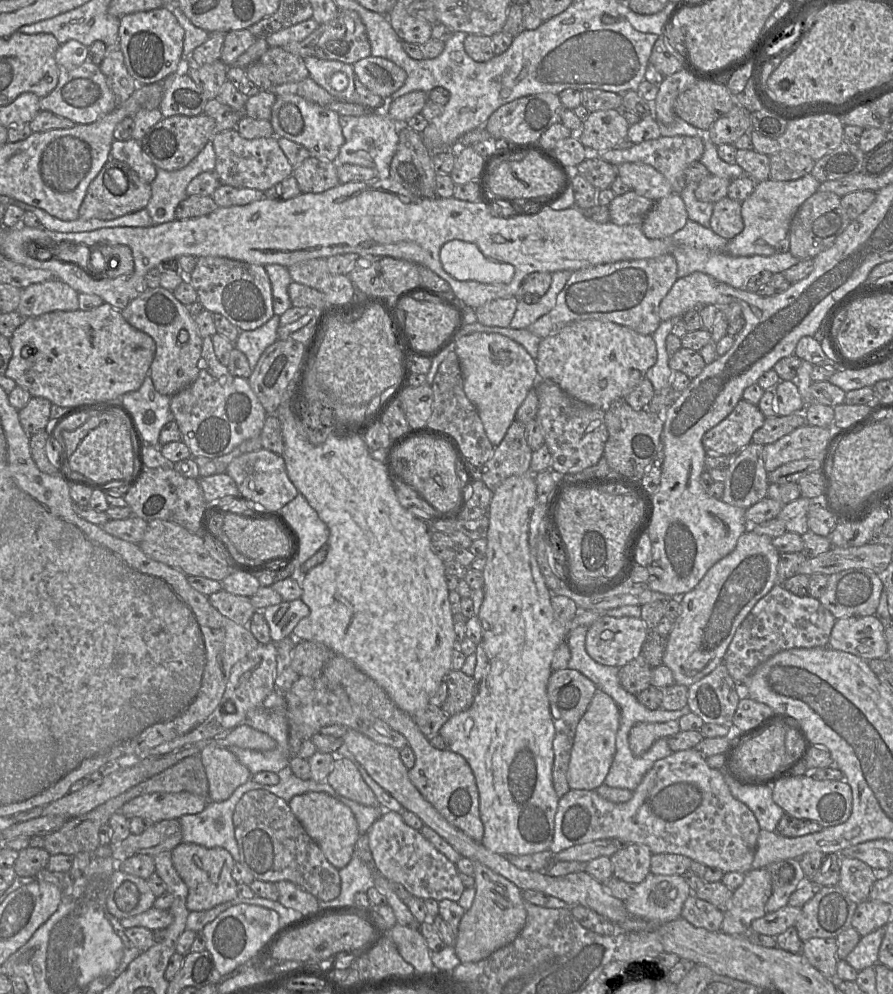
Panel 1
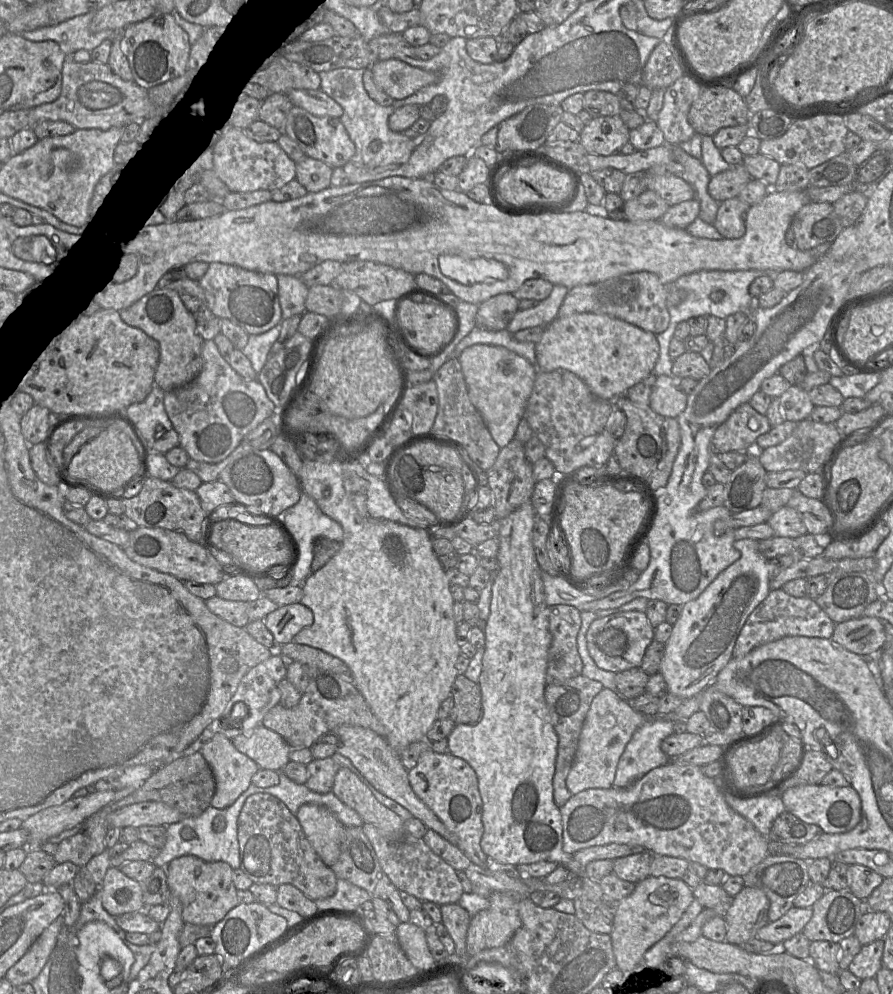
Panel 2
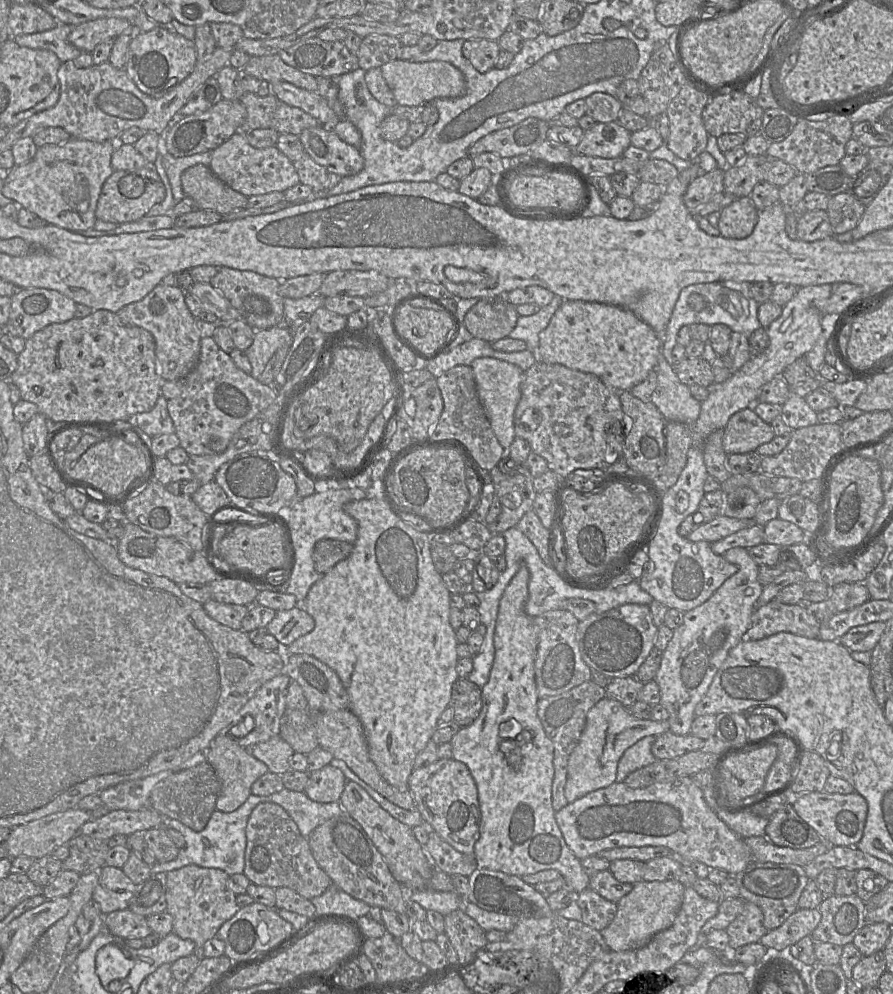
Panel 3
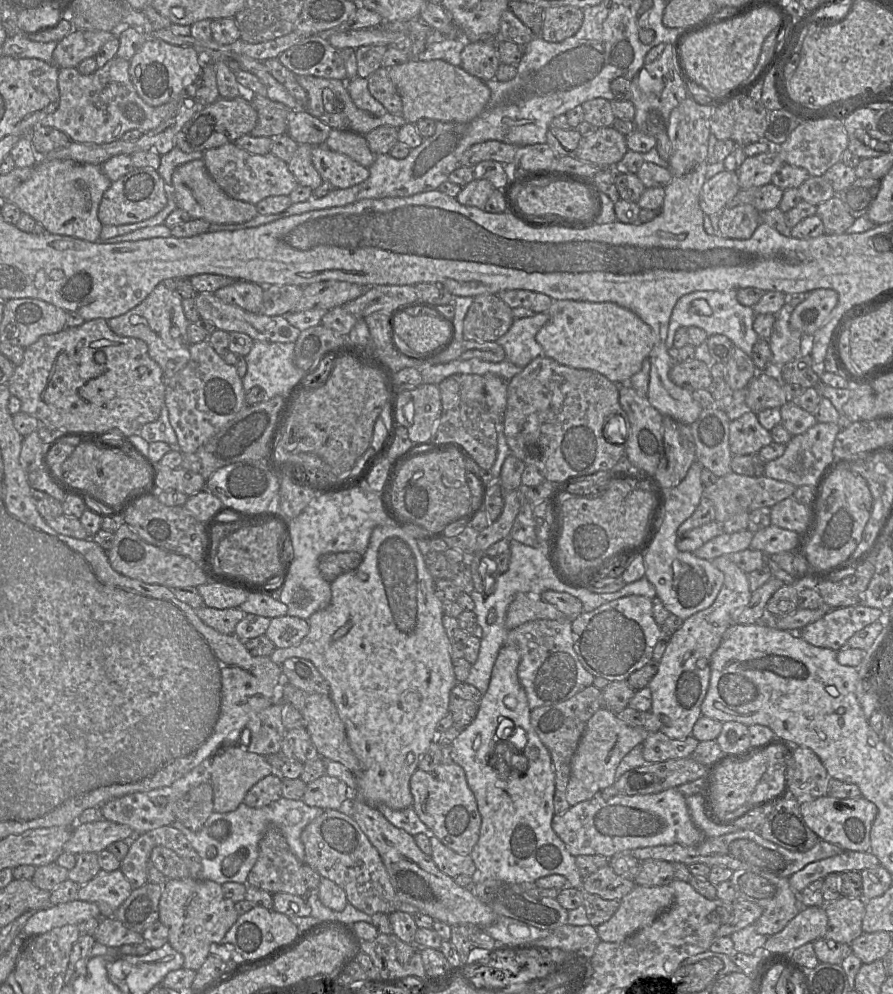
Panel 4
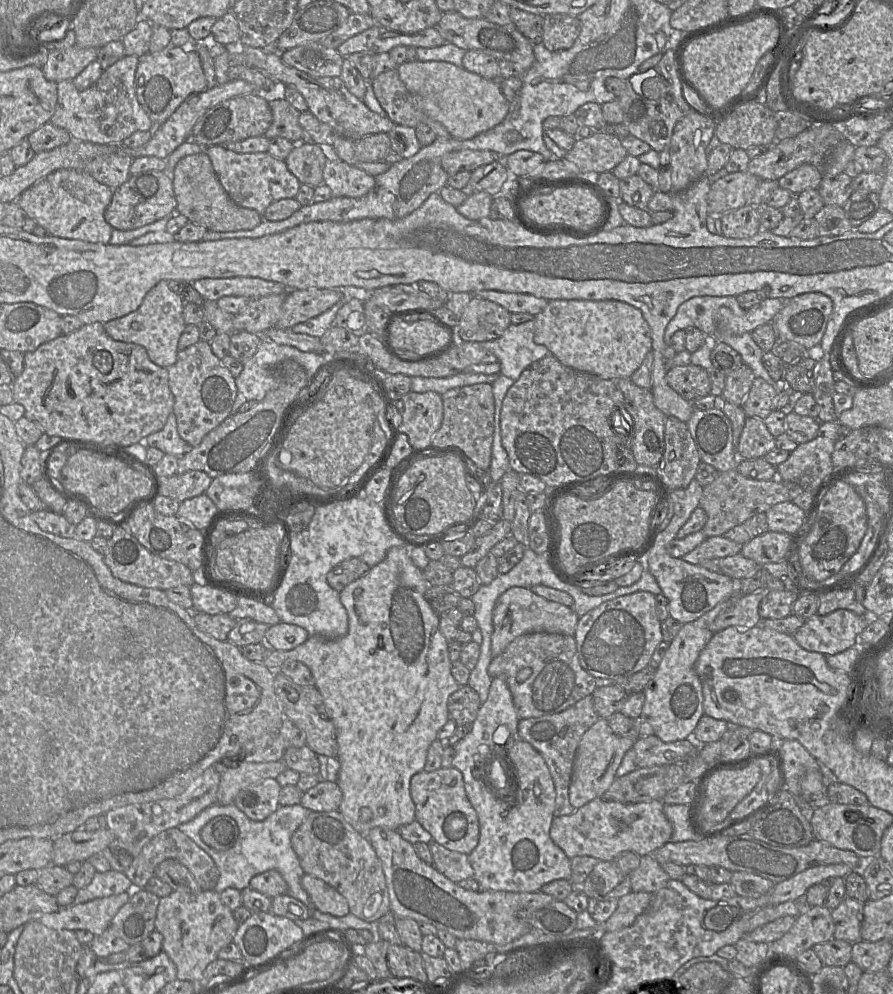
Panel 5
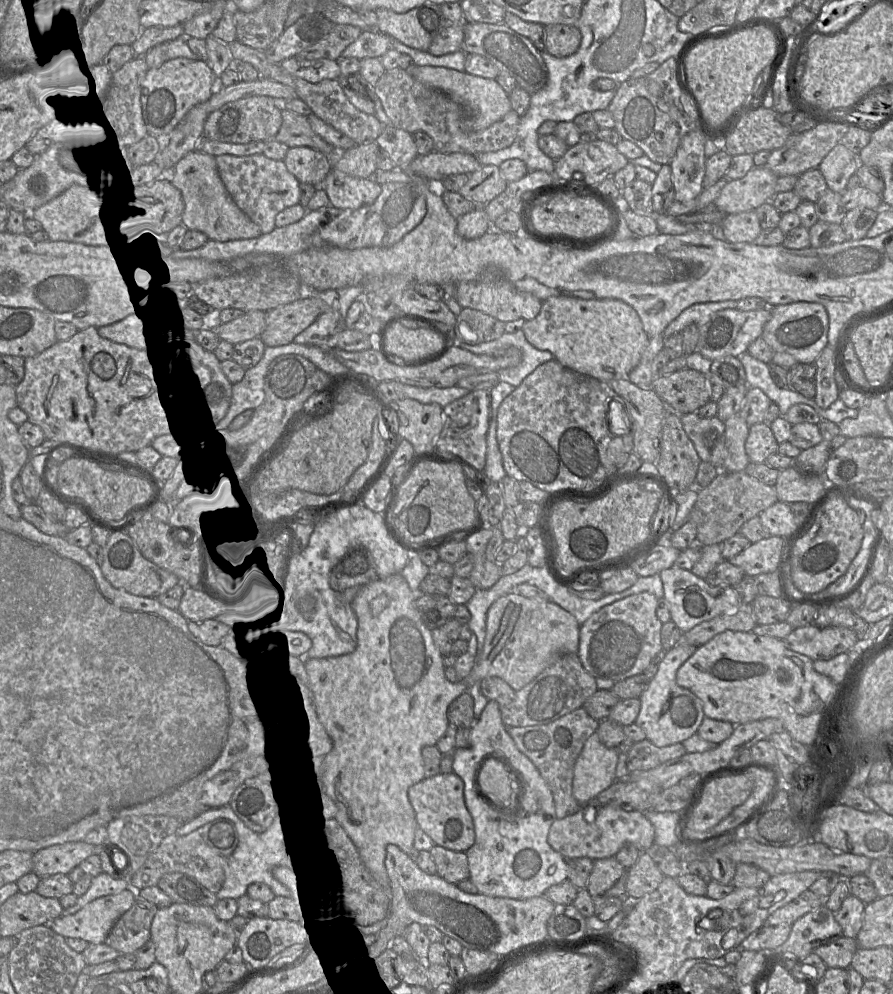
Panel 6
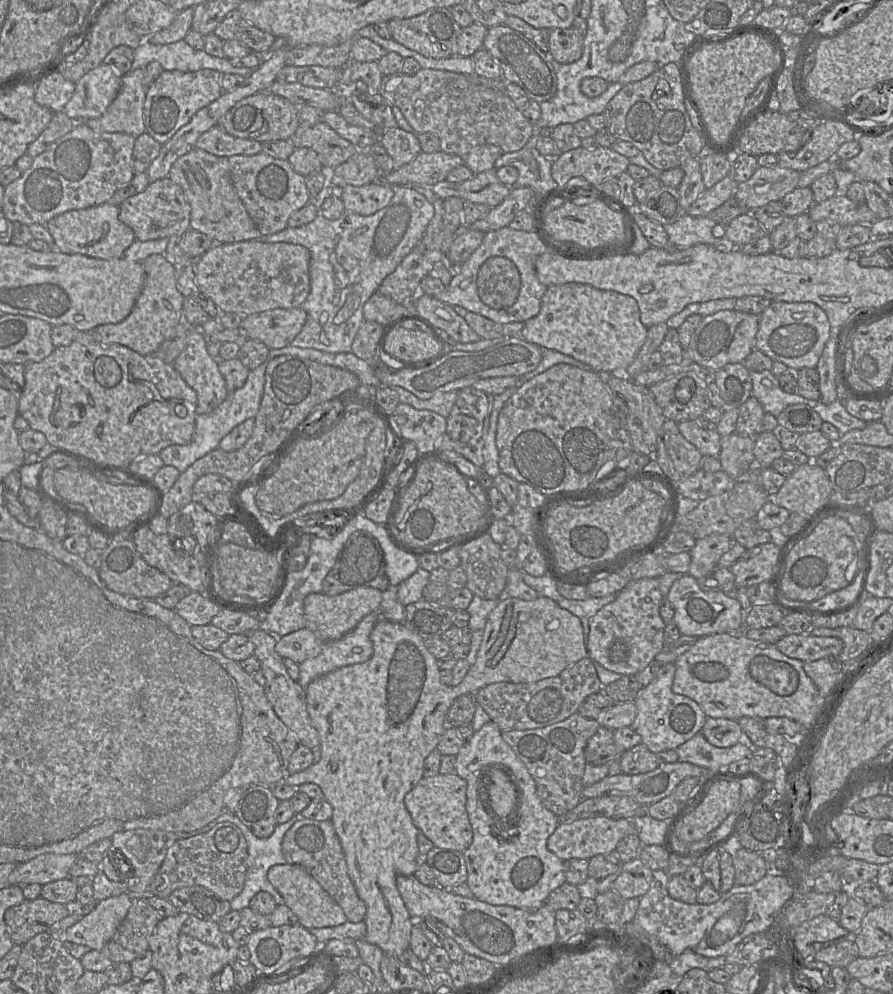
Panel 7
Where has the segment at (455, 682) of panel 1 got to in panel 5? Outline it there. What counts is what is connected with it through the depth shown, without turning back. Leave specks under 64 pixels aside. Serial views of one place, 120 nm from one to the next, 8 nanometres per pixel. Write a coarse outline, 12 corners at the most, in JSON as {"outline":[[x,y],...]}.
{"outline":[[462,685],[448,699],[449,718],[471,727],[481,707],[478,693]]}

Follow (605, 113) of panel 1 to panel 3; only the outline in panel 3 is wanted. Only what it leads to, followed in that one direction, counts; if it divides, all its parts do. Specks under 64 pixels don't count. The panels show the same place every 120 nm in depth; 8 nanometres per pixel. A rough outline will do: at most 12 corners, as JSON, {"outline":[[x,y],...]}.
{"outline":[[617,121],[584,131],[575,153],[617,158],[631,132]]}

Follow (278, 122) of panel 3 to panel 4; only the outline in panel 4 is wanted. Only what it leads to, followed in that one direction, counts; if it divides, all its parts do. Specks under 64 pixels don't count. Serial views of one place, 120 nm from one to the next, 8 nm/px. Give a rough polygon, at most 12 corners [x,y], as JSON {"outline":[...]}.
{"outline":[[306,109],[289,111],[286,134],[324,145],[331,127]]}

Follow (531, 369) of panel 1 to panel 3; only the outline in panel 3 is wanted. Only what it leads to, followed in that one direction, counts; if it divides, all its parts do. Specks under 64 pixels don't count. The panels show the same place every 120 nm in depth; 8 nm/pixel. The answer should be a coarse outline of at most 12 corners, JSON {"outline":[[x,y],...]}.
{"outline":[[492,357],[472,361],[476,391],[509,457],[524,371]]}

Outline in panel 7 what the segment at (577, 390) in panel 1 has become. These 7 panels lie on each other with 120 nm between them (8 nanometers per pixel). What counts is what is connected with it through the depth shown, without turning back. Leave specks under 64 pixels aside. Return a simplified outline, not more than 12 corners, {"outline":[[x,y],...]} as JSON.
{"outline":[[548,287],[526,342],[625,375],[647,337],[634,298]]}

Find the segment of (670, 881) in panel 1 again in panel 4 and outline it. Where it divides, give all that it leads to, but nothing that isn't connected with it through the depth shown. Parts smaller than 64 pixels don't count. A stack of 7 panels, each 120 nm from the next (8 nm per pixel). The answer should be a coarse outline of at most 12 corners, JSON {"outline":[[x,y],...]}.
{"outline":[[635,885],[601,941],[622,942],[651,925],[673,902],[673,889]]}

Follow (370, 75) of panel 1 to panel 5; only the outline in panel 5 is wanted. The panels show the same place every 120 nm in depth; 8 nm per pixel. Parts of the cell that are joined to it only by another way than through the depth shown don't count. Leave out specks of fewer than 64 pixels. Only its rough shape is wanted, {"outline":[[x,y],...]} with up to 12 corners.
{"outline":[[444,61],[404,62],[414,106],[450,136],[500,124],[499,82]]}

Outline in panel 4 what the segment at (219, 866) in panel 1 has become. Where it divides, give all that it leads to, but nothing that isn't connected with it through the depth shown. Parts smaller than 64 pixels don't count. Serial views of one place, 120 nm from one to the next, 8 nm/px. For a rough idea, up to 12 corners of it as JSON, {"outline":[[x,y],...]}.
{"outline":[[168,879],[159,921],[198,971],[239,917],[222,885]]}

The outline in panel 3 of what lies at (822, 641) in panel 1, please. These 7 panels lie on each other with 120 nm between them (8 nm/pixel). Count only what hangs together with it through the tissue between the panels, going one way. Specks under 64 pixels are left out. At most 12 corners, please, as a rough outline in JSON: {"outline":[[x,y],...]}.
{"outline":[[773,599],[755,609],[743,640],[779,632],[818,639],[805,603]]}

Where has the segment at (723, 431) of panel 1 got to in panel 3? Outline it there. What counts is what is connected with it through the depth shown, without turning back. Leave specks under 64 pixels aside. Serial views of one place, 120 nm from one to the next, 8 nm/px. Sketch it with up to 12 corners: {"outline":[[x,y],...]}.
{"outline":[[747,407],[724,427],[722,445],[744,454],[775,437],[771,424]]}

